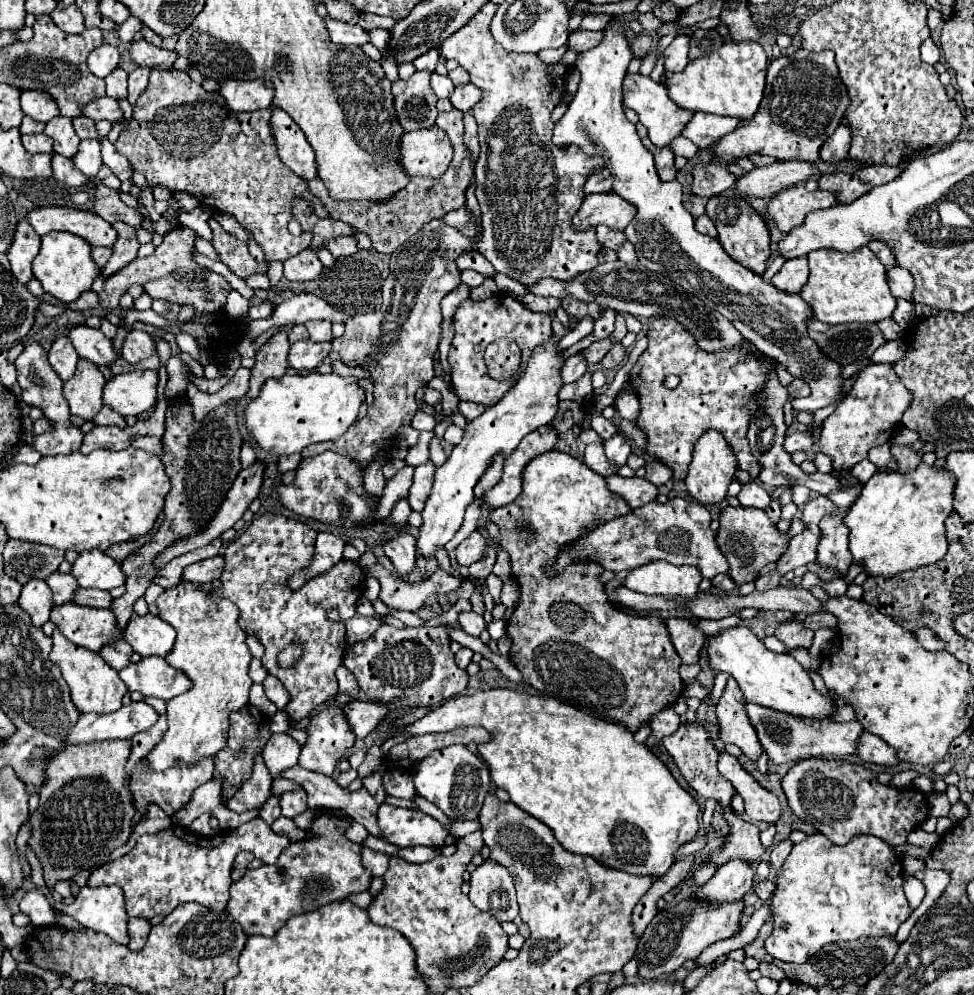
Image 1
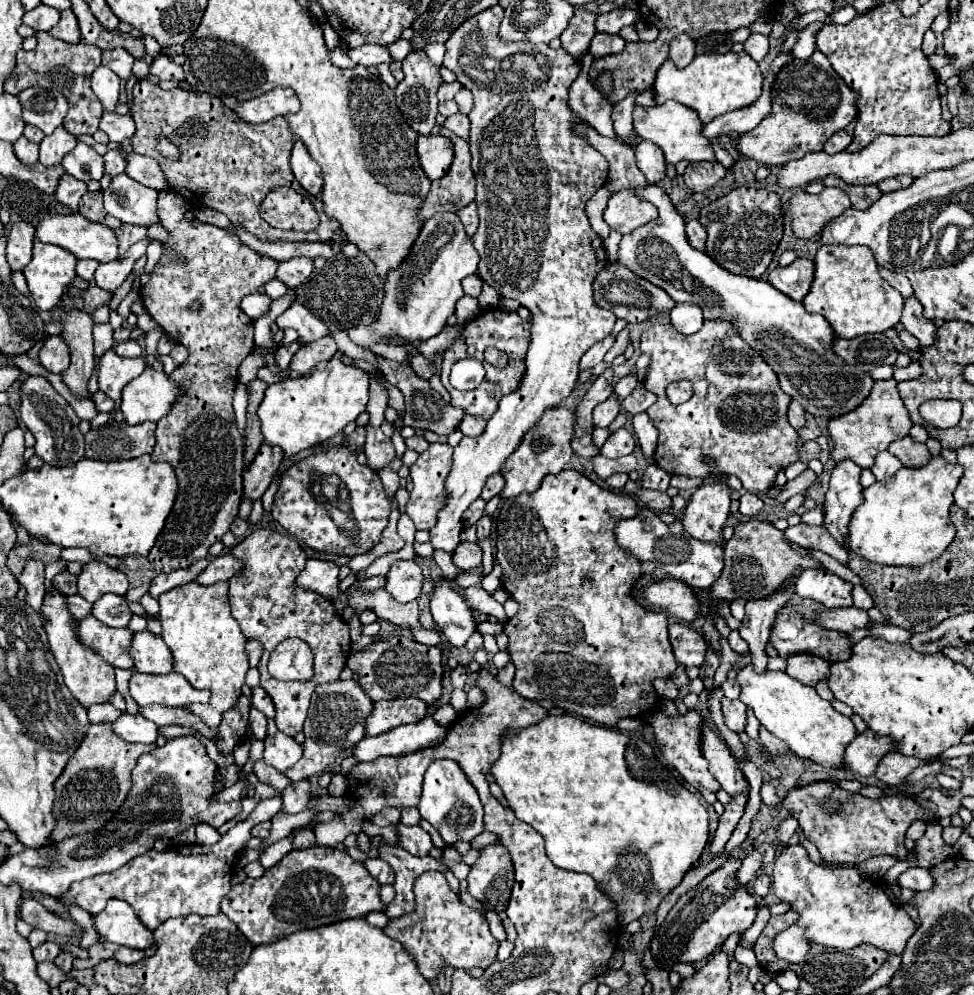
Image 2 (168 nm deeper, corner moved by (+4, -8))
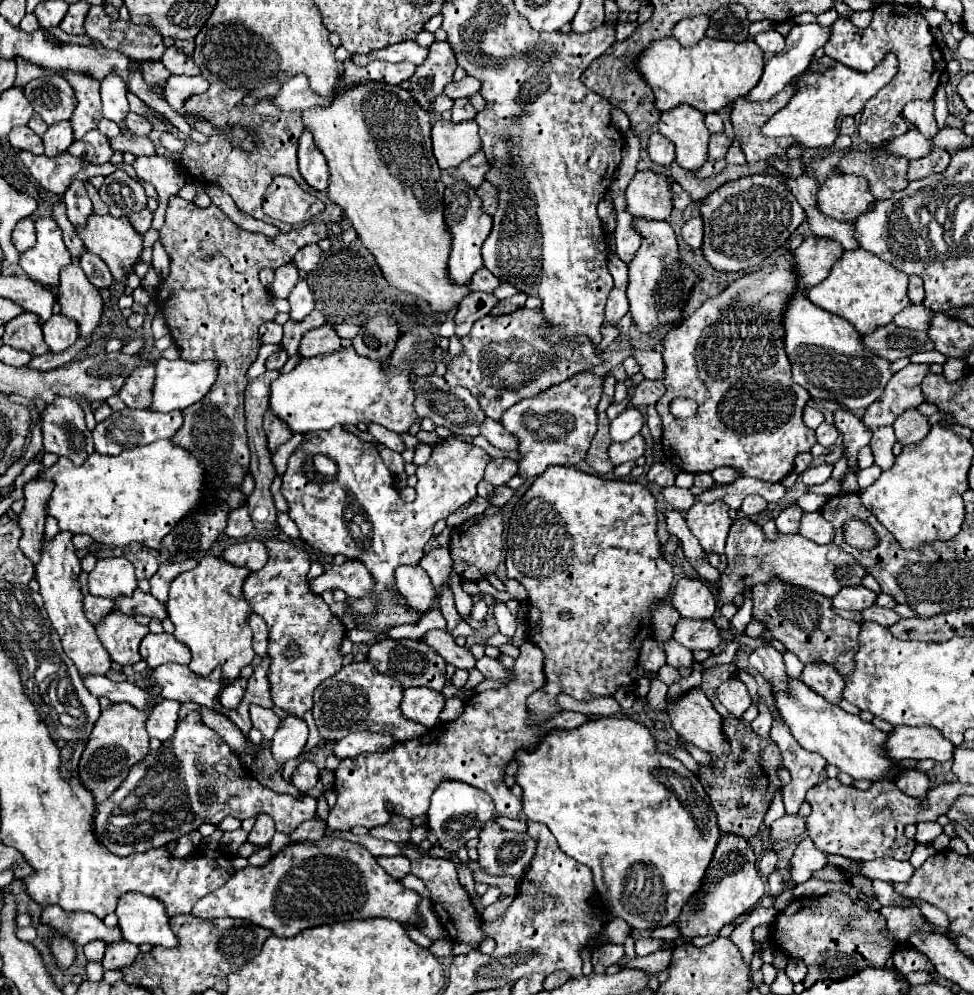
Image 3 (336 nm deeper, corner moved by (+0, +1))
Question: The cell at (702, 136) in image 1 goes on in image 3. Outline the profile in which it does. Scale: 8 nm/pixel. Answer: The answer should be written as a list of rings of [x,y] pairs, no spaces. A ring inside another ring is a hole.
[[[814,22],[814,24],[800,24],[800,26],[792,28],[790,34],[788,34],[788,38],[786,38],[784,50],[778,52],[778,54],[766,64],[764,74],[762,74],[758,86],[748,92],[748,98],[750,98],[750,100],[768,100],[768,98],[772,98],[776,92],[780,92],[780,90],[792,80],[792,76],[802,74],[802,72],[810,66],[810,62],[812,62],[812,58],[814,58],[814,52],[828,42],[828,36],[830,36],[830,26],[820,26],[818,22]]]

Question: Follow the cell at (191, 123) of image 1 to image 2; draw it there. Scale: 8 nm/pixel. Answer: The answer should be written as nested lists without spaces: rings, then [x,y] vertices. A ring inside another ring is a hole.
[[[146,79],[138,81],[134,87],[132,117],[136,121],[134,139],[144,137],[144,147],[134,147],[132,139],[132,149],[154,157],[160,163],[170,189],[186,197],[190,205],[210,207],[224,213],[232,225],[244,227],[260,241],[330,241],[332,235],[340,229],[336,219],[322,213],[322,201],[310,193],[306,193],[306,197],[316,207],[320,225],[316,231],[302,233],[302,239],[298,239],[298,233],[294,231],[280,231],[270,227],[260,217],[260,205],[276,185],[288,185],[296,191],[302,191],[290,171],[288,157],[294,139],[284,117],[274,117],[272,121],[250,125],[242,121],[232,109],[228,109],[218,97],[208,93],[196,95],[180,87],[164,91]],[[162,135],[180,149],[180,159],[168,159],[158,153],[156,145]]]

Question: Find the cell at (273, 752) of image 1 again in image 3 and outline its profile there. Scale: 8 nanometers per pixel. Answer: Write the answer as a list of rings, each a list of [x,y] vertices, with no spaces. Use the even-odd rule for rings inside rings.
[[[290,714],[280,722],[280,726],[272,738],[272,754],[278,762],[292,760],[302,752],[306,740],[308,740],[306,722],[298,716]]]

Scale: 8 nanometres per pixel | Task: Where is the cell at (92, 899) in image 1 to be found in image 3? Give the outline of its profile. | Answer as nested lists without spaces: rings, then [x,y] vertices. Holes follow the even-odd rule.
[[[126,892],[118,900],[116,908],[118,924],[124,940],[132,944],[152,944],[172,948],[178,944],[176,934],[170,928],[170,916],[164,912],[164,904],[156,898]]]

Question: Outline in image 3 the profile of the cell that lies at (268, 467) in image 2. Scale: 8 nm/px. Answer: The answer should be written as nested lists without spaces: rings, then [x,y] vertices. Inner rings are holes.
[[[268,410],[264,414],[264,430],[268,436],[268,446],[274,452],[280,444],[288,442],[292,438],[292,432],[288,432],[288,428],[284,428],[284,424],[280,424],[280,420],[276,420],[276,416],[272,416],[272,412]]]

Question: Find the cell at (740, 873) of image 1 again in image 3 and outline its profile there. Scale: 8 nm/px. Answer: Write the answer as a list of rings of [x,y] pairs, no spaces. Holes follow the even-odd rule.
[[[796,814],[796,816],[782,816],[780,820],[776,820],[770,828],[770,838],[772,842],[778,840],[790,840],[790,838],[798,838],[800,834],[806,832],[806,818]]]

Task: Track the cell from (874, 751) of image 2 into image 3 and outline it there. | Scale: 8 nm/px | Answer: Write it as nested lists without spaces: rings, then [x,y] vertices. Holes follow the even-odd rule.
[[[898,726],[894,732],[888,734],[884,744],[892,760],[936,760],[946,762],[952,758],[954,748],[950,740],[944,740],[936,728],[928,726]]]

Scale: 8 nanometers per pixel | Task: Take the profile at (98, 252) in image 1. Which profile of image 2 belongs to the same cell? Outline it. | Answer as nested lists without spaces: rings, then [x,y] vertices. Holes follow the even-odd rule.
[[[80,259],[78,265],[76,265],[76,273],[78,277],[86,279],[86,281],[92,281],[94,279],[94,271],[98,269],[98,261],[92,261],[92,259]]]

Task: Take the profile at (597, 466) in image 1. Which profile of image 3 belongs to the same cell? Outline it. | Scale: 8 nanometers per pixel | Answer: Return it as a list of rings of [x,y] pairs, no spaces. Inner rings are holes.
[[[636,434],[636,438],[630,438],[626,442],[614,442],[610,446],[608,454],[610,454],[610,460],[614,464],[622,464],[622,462],[628,462],[628,460],[640,458],[644,454],[644,448],[646,448],[646,444],[644,444],[642,434]]]

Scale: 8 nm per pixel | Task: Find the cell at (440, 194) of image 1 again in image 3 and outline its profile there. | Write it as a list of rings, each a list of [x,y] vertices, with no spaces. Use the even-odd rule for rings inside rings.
[[[476,152],[474,156],[464,160],[460,166],[444,170],[442,180],[446,186],[450,186],[452,182],[458,182],[458,180],[466,180],[472,188],[478,188],[484,182],[484,176],[488,170],[490,170],[490,164],[488,164],[484,152]]]

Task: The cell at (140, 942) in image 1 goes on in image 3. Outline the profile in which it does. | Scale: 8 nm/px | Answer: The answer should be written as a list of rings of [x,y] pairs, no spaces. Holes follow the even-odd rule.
[[[122,940],[118,944],[110,944],[106,948],[106,956],[104,956],[102,966],[104,966],[104,970],[122,970],[136,960],[138,952],[140,952],[138,946],[126,942],[126,940]]]

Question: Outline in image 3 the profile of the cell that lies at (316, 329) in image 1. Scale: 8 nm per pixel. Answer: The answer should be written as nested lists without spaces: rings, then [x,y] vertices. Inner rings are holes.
[[[306,280],[296,282],[296,286],[292,288],[292,292],[288,296],[288,302],[292,306],[292,312],[290,312],[292,320],[302,320],[304,316],[308,316],[314,310],[314,296],[312,296]]]

